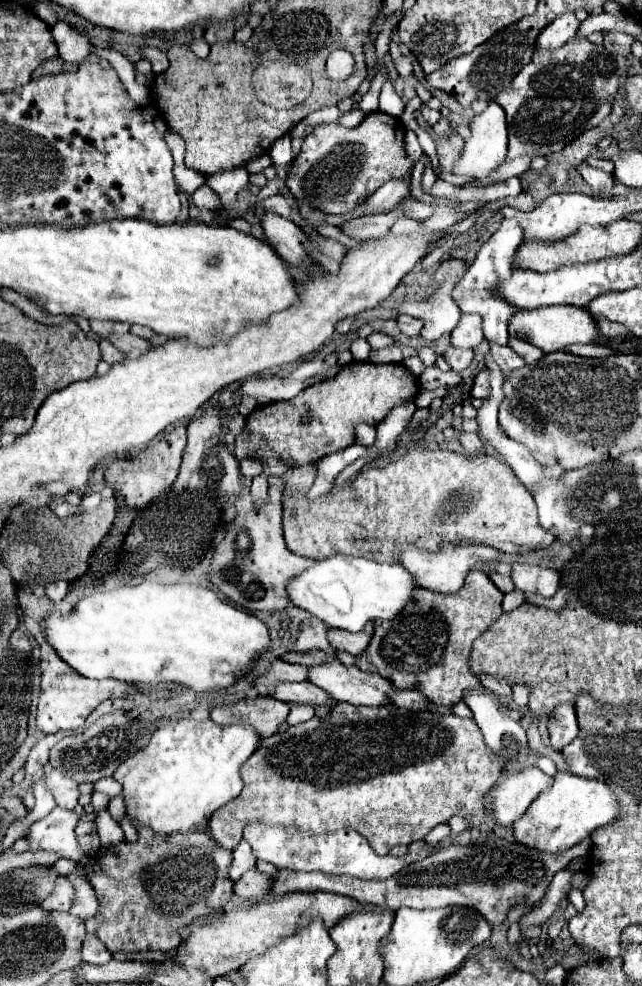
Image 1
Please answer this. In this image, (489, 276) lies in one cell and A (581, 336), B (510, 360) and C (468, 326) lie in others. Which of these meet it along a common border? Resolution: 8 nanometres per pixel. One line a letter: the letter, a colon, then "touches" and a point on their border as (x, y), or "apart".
A: touches (510, 320)
B: touches (499, 344)
C: touches (480, 319)

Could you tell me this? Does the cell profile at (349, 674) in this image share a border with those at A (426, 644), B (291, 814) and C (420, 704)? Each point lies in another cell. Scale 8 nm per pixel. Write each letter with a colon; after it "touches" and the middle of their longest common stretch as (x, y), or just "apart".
A: touches (378, 674)
B: touches (363, 705)
C: touches (390, 695)

